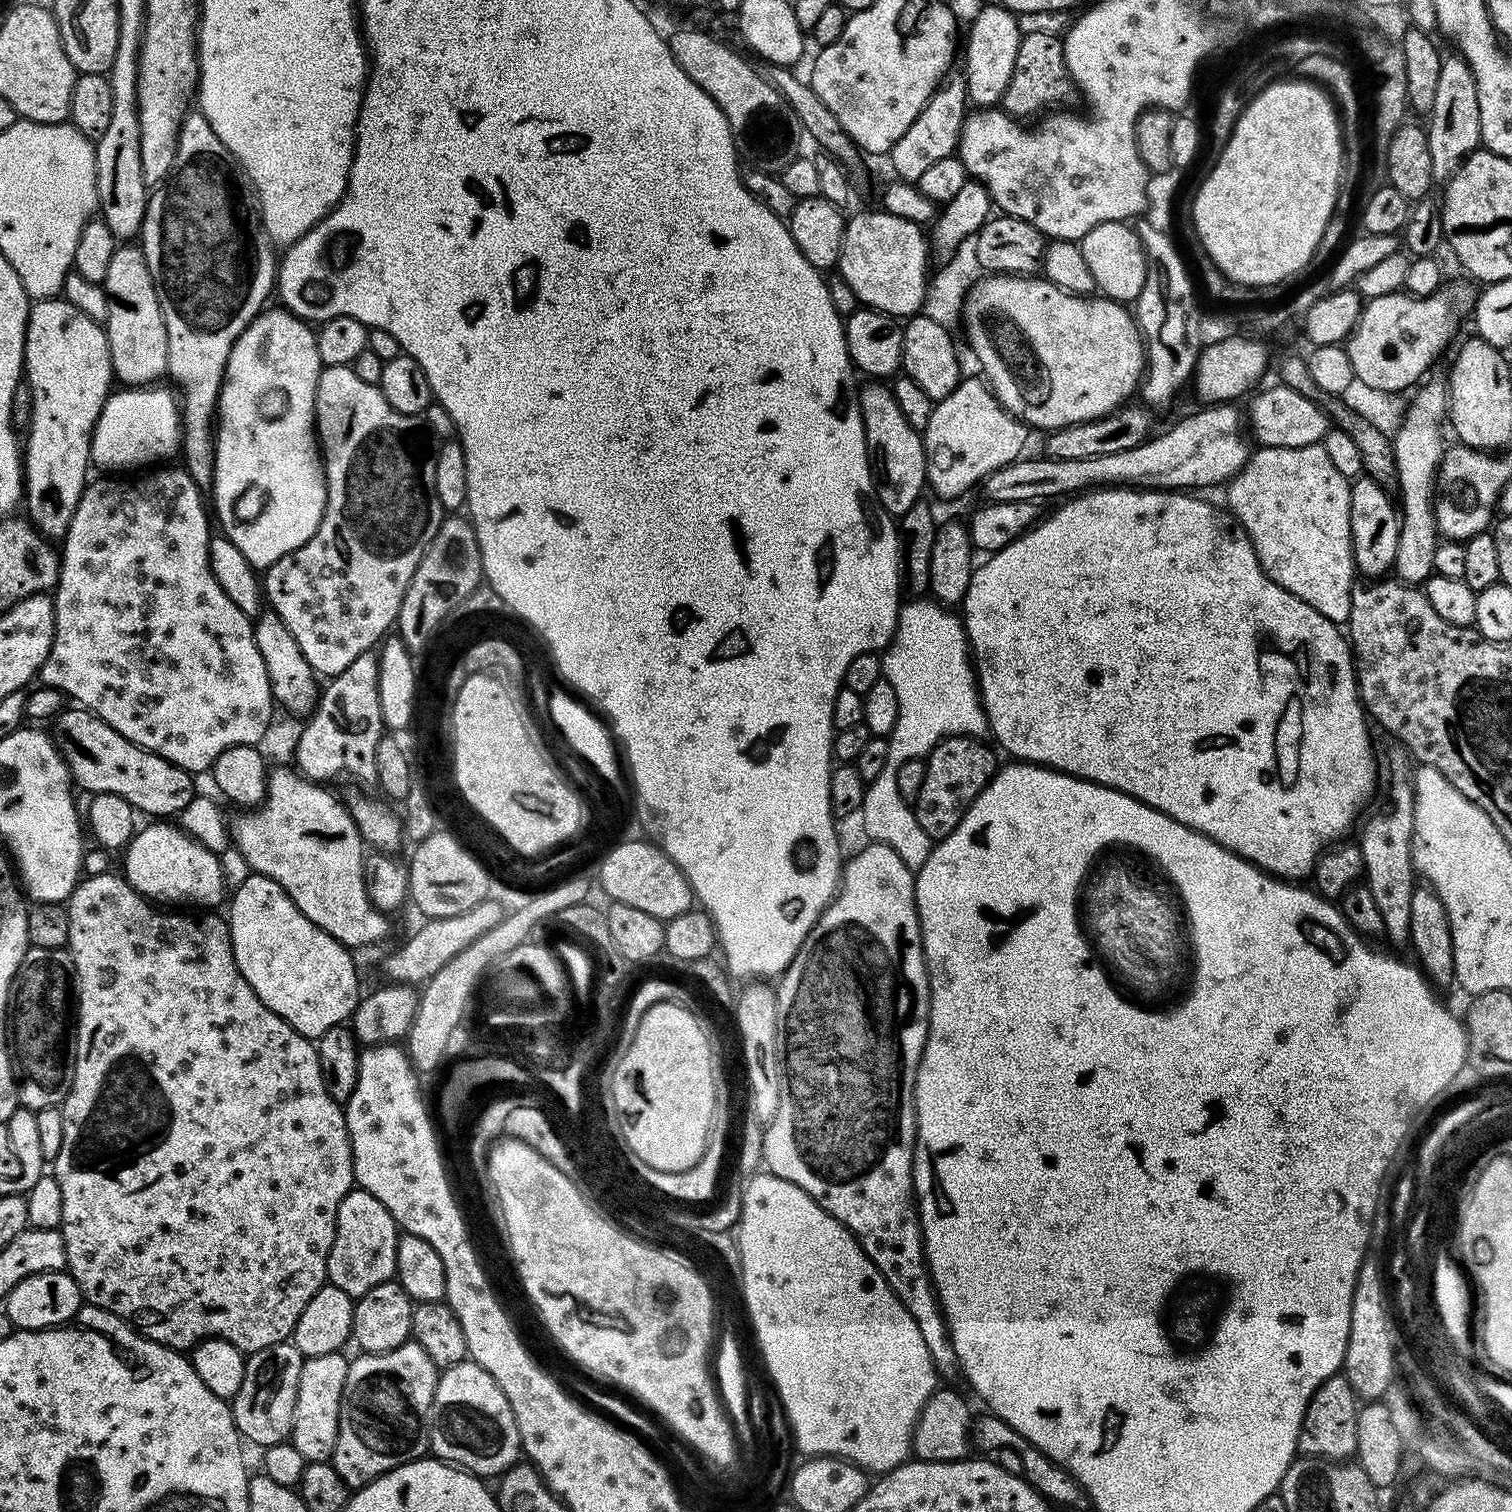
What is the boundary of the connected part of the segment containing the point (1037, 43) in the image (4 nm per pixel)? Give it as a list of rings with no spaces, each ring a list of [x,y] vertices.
[[[1032,32],[1021,39],[1020,45],[1018,46],[1018,58],[1014,62],[1014,74],[1010,74],[1010,86],[1006,86],[1004,91],[1004,98],[1002,101],[1003,111],[1007,112],[1008,115],[1016,117],[1017,120],[1024,122],[1027,121],[1027,116],[1036,116],[1039,117],[1041,114],[1047,113],[1049,110],[1055,109],[1052,108],[1055,104],[1064,104],[1068,99],[1071,98],[1073,92],[1074,96],[1074,85],[1072,83],[1072,75],[1068,72],[1068,67],[1066,66],[1066,58],[1064,57],[1064,41],[1059,35],[1055,36],[1052,32]]]

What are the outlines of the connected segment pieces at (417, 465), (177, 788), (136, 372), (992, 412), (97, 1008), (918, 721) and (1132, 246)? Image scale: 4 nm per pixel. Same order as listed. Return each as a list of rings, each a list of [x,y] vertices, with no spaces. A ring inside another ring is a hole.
[[[325,367],[321,371],[316,387],[316,431],[322,449],[324,481],[328,483],[328,497],[322,522],[315,534],[301,548],[278,558],[278,562],[274,562],[266,569],[262,576],[262,591],[271,611],[276,612],[278,618],[286,622],[286,630],[294,634],[294,642],[298,642],[298,650],[302,650],[302,655],[306,657],[306,662],[310,662],[313,672],[317,677],[331,678],[342,674],[342,670],[346,670],[346,666],[351,666],[356,659],[362,658],[362,654],[373,651],[391,633],[388,632],[391,628],[393,631],[394,625],[400,618],[402,598],[410,586],[410,578],[414,578],[414,570],[418,570],[418,562],[426,546],[434,538],[434,534],[438,534],[438,526],[446,513],[441,508],[438,494],[434,490],[434,462],[438,444],[432,429],[420,416],[407,416],[394,410],[394,406],[390,406],[390,402],[386,402],[386,398],[380,393],[379,387],[370,382],[362,382],[362,378],[354,374],[352,367]]]
[[[69,707],[55,721],[54,743],[60,757],[66,762],[73,781],[80,784],[88,794],[118,794],[130,802],[137,813],[144,812],[148,818],[176,818],[198,795],[193,773],[174,766],[166,758],[148,752],[142,746],[122,738],[102,718],[86,708]]]
[[[117,247],[110,267],[106,270],[104,289],[108,291],[108,319],[106,331],[112,375],[124,386],[152,386],[168,371],[166,350],[166,326],[162,310],[158,306],[158,294],[154,290],[154,278],[146,266],[146,258],[139,247]]]
[[[961,379],[954,394],[935,401],[930,423],[922,433],[926,454],[927,487],[944,500],[956,500],[979,485],[994,470],[1021,459],[1030,429],[1023,420],[1011,416],[998,402],[983,379]]]
[[[100,872],[97,876],[85,875],[77,883],[72,895],[66,901],[68,917],[70,918],[70,938],[68,939],[68,951],[72,953],[72,961],[76,967],[74,973],[75,983],[78,985],[78,1015],[76,1018],[76,1069],[68,1096],[64,1099],[60,1108],[62,1114],[62,1150],[58,1150],[58,1158],[54,1162],[54,1175],[58,1186],[62,1189],[62,1222],[58,1231],[63,1234],[66,1242],[66,1269],[72,1281],[80,1288],[81,1297],[87,1303],[96,1308],[106,1310],[118,1318],[128,1321],[141,1336],[164,1344],[167,1348],[177,1350],[191,1350],[202,1340],[209,1338],[225,1340],[233,1344],[237,1350],[245,1354],[251,1354],[258,1350],[266,1350],[266,1346],[285,1343],[291,1337],[296,1328],[298,1318],[302,1318],[302,1310],[306,1310],[306,1302],[318,1294],[328,1279],[328,1255],[334,1246],[334,1234],[336,1233],[336,1215],[338,1206],[346,1194],[353,1191],[356,1175],[354,1174],[354,1162],[352,1161],[352,1147],[350,1146],[350,1134],[346,1126],[346,1118],[342,1105],[330,1094],[326,1094],[326,1082],[322,1082],[322,1066],[318,1066],[318,1050],[315,1043],[309,1037],[298,1034],[285,1020],[278,1018],[263,1002],[254,994],[250,982],[242,978],[242,974],[236,965],[234,950],[232,949],[232,935],[228,929],[228,921],[223,915],[200,914],[204,916],[183,916],[183,911],[168,910],[163,912],[163,907],[154,906],[153,901],[135,892],[129,886],[123,875],[112,872]]]
[[[914,598],[903,603],[895,634],[881,655],[881,675],[890,682],[898,697],[898,721],[886,738],[886,767],[865,787],[858,816],[864,819],[864,832],[869,841],[890,846],[890,850],[913,870],[919,870],[926,858],[930,858],[934,841],[922,826],[918,826],[909,801],[896,792],[898,768],[903,762],[927,757],[947,736],[980,736],[988,729],[963,621],[951,612],[928,598]]]
[[[1115,220],[1102,226],[1094,226],[1090,234],[1079,241],[1082,254],[1086,258],[1086,266],[1090,266],[1090,274],[1094,278],[1096,288],[1107,299],[1117,302],[1135,302],[1142,286],[1146,282],[1146,258],[1140,235],[1135,227]]]

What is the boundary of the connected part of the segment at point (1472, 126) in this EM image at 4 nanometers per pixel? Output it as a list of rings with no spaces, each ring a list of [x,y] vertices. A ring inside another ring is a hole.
[[[1452,52],[1442,58],[1442,71],[1438,76],[1434,106],[1428,113],[1427,141],[1431,154],[1431,172],[1435,183],[1447,183],[1460,168],[1462,160],[1477,151],[1480,144],[1481,119],[1478,118],[1477,84],[1469,64],[1459,53]]]

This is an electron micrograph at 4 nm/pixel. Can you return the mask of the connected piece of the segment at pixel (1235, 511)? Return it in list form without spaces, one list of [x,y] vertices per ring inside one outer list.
[[[1323,443],[1297,448],[1257,447],[1249,455],[1244,469],[1228,481],[1226,491],[1227,511],[1246,530],[1264,573],[1278,582],[1278,586],[1294,594],[1294,598],[1318,610],[1318,614],[1322,614],[1322,618],[1326,618],[1331,624],[1347,625],[1354,587],[1352,576],[1357,575],[1350,534],[1352,486],[1349,477],[1338,474],[1338,469],[1326,455]]]

